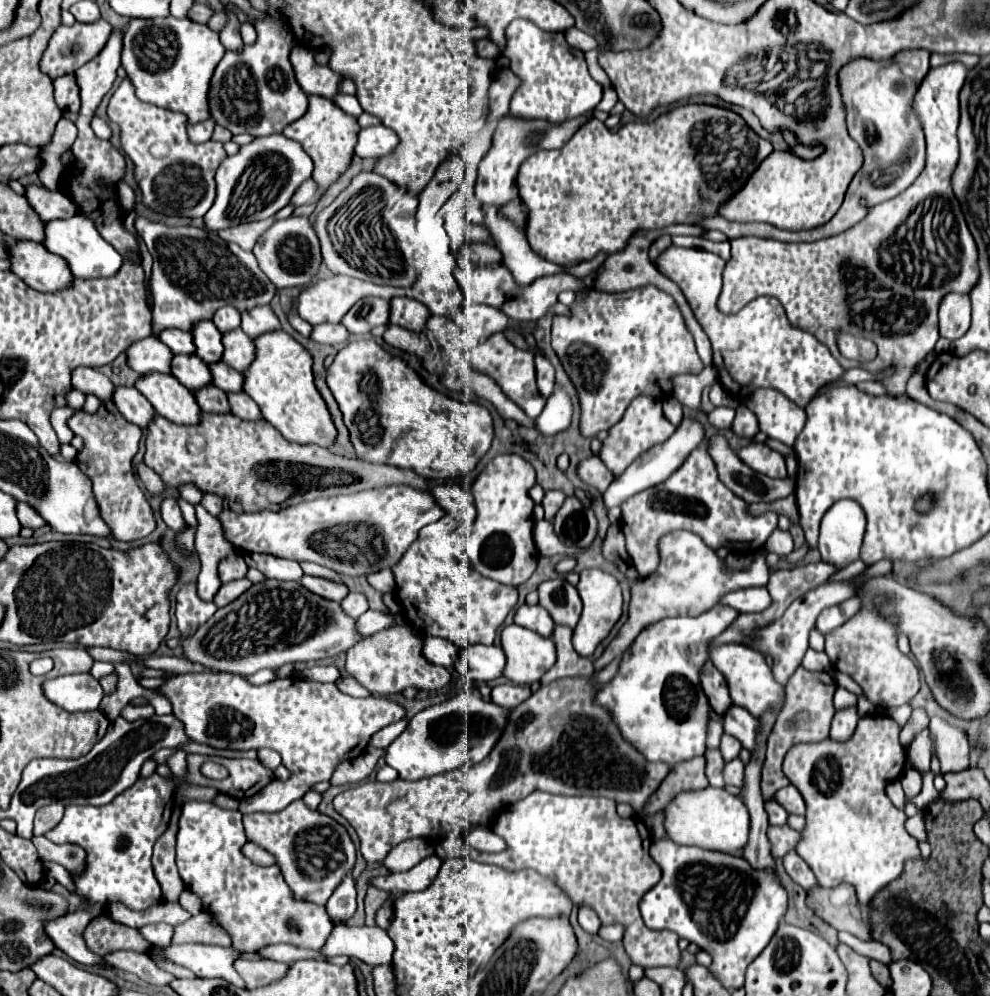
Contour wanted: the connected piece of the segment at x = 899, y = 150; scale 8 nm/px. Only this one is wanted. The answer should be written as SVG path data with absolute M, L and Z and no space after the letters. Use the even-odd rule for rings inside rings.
M904 49L886 61L854 59L840 69L838 85L846 107L846 125L850 137L864 151L864 167L860 169L858 177L852 179L842 207L826 225L810 231L794 233L794 231L782 231L768 223L732 223L718 215L706 221L706 229L718 229L728 239L750 235L760 239L776 239L784 243L818 241L822 237L832 237L856 225L866 215L868 207L900 195L908 185L914 183L914 179L924 169L924 133L922 133L922 123L914 113L914 95L926 73L930 71L928 59L930 53L926 49ZM898 63L904 63L904 71Z

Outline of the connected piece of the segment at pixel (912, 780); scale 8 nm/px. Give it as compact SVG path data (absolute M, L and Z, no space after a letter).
M906 769L906 771L900 775L900 783L902 783L904 793L906 793L908 799L910 799L910 797L916 797L916 795L920 793L920 789L922 789L922 777L920 777L920 773L914 771L914 769Z

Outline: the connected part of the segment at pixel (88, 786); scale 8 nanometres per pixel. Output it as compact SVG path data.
M154 715L150 719L140 721L124 721L122 717L114 719L108 727L106 739L96 743L90 753L78 759L34 759L22 775L22 781L12 797L10 807L6 809L6 817L14 819L17 823L16 833L20 837L31 839L33 837L33 820L36 809L62 803L62 805L94 805L102 807L108 805L116 795L124 789L132 787L138 779L142 763L152 757L158 749L172 747L182 749L188 754L217 755L225 758L256 759L256 751L234 751L230 749L215 749L205 744L192 741L184 733L182 721L174 715Z

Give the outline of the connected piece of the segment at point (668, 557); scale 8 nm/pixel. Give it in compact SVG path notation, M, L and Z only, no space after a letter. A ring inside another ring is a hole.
M678 531L668 533L658 541L660 549L660 565L654 573L650 573L646 579L638 579L632 585L632 599L630 599L630 611L628 621L620 629L620 633L610 641L604 655L594 661L594 669L604 669L614 657L620 657L626 651L626 645L638 637L638 633L656 621L662 621L666 617L696 617L704 613L706 609L714 607L718 603L718 597L722 593L730 593L734 589L746 589L746 587L764 587L769 580L769 568L764 555L757 554L750 565L750 569L744 569L742 573L730 573L726 569L724 559L716 555L714 549L708 549L708 545L690 531Z

